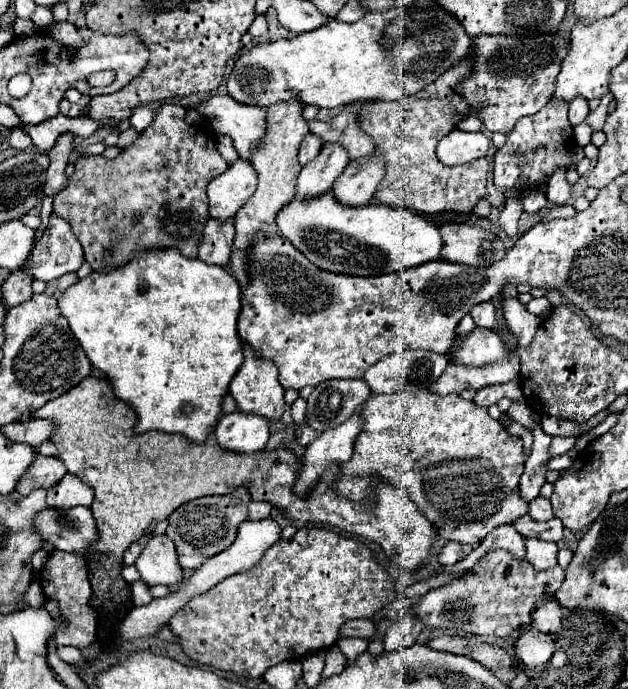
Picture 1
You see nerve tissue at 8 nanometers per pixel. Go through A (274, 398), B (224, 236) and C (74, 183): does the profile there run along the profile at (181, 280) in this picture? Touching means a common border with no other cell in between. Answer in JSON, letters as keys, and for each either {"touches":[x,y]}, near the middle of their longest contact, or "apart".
{"A":{"touches":[239,368]},"B":{"touches":[211,262]},"C":{"touches":[145,248]}}

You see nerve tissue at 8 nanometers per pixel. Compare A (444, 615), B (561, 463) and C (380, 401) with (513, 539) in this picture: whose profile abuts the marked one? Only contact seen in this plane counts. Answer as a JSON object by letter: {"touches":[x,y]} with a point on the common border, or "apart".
{"A":{"touches":[502,550]},"B":"apart","C":{"touches":[491,530]}}

